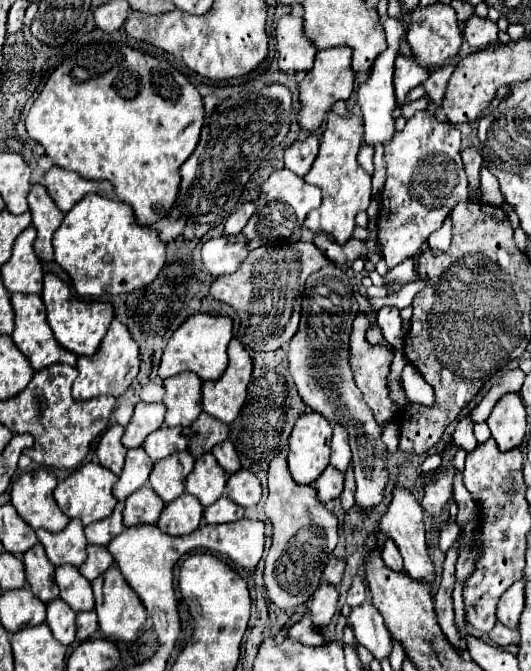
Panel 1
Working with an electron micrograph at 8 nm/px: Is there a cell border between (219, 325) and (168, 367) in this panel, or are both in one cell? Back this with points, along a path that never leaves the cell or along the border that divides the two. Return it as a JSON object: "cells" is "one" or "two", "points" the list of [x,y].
{"cells":"one","points":[[191,344]]}

